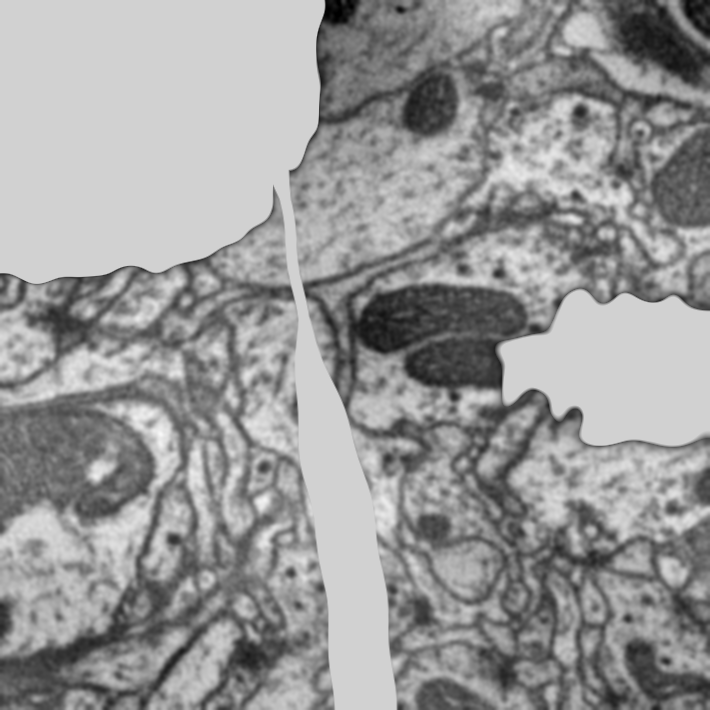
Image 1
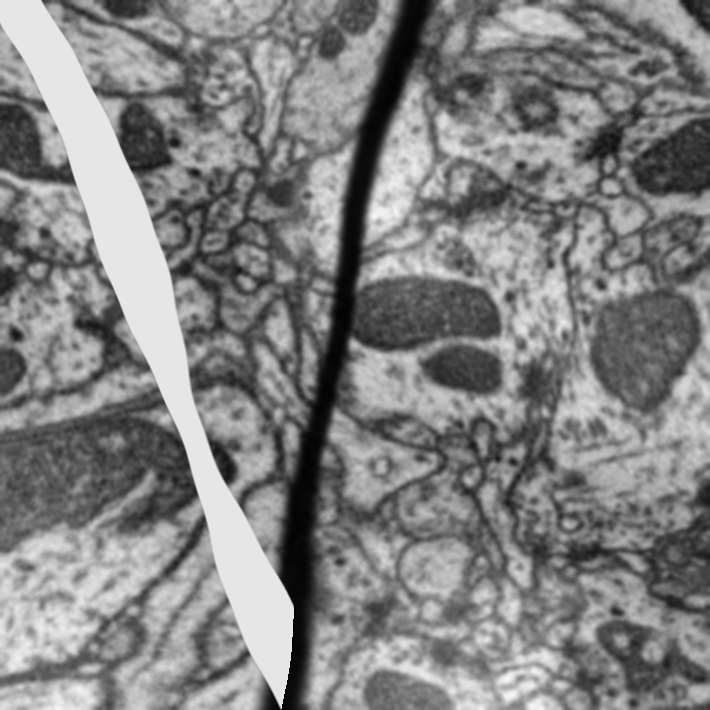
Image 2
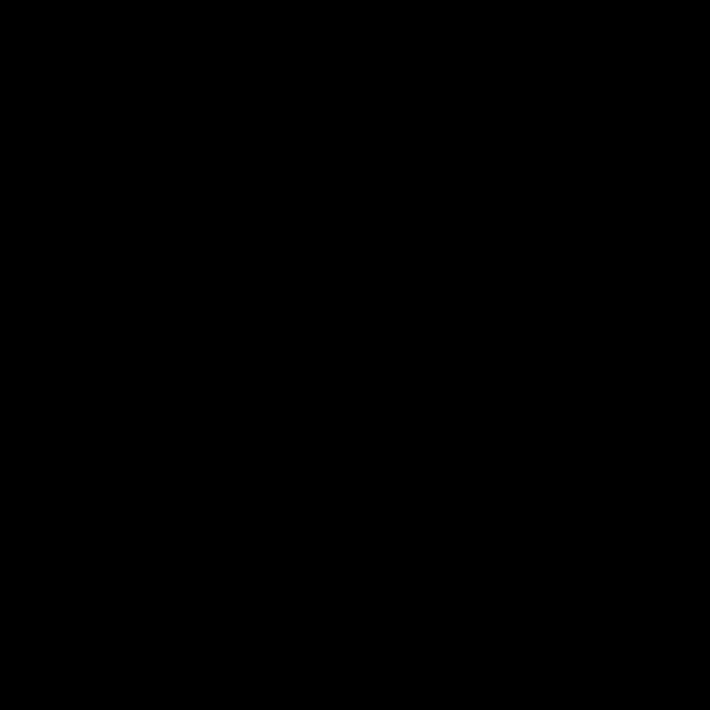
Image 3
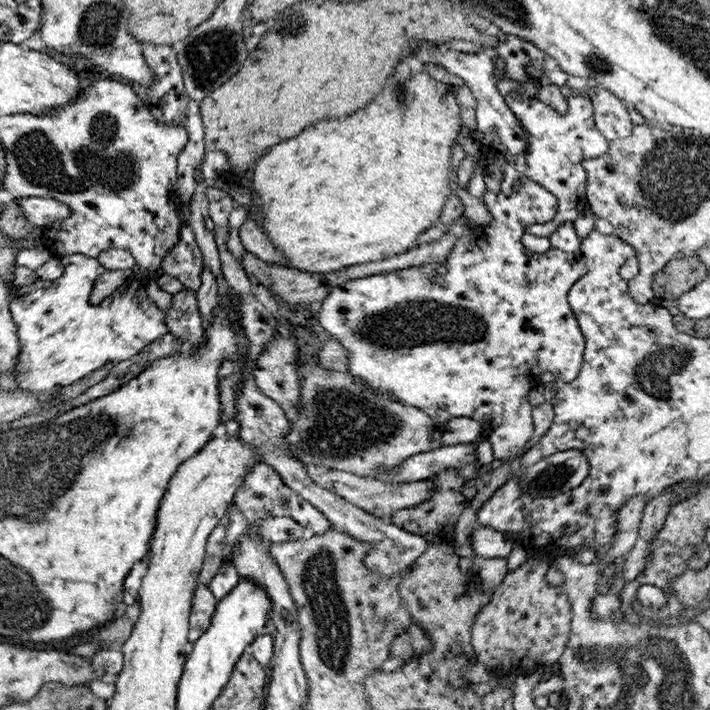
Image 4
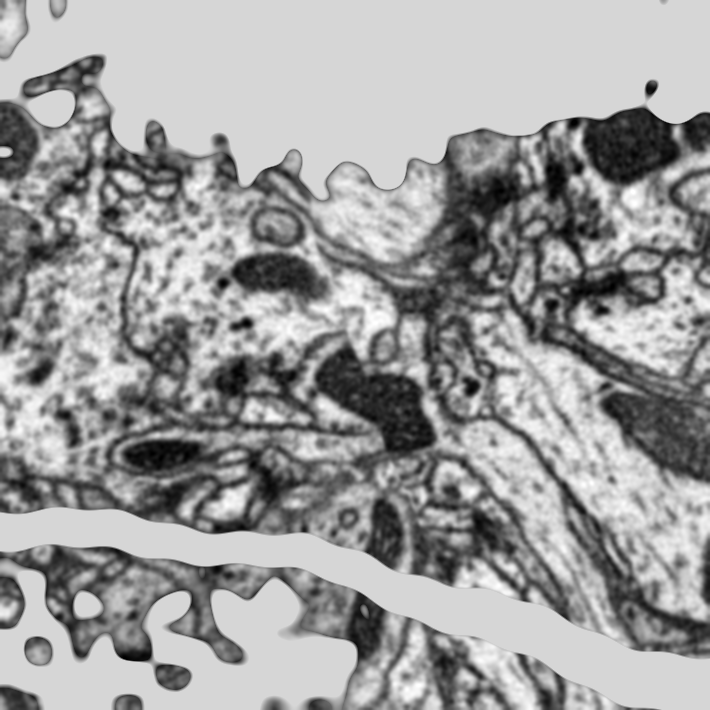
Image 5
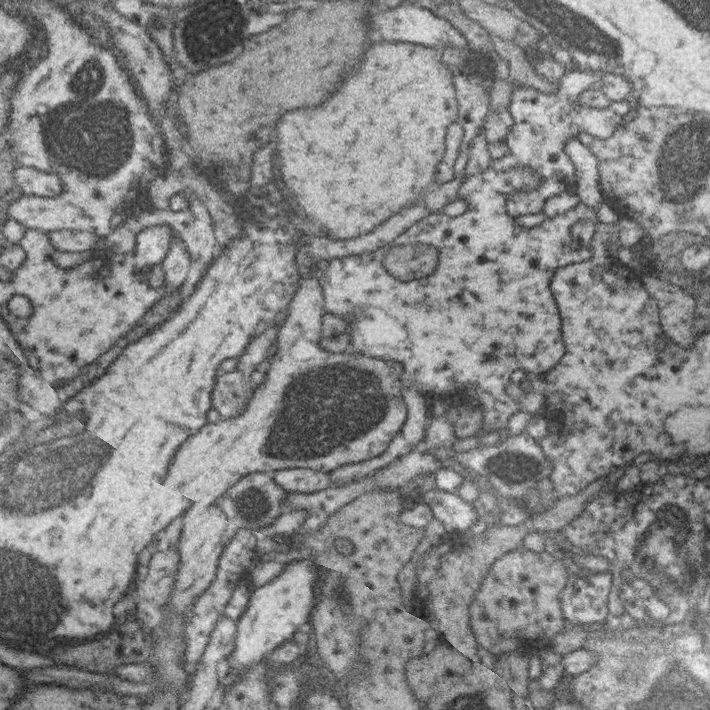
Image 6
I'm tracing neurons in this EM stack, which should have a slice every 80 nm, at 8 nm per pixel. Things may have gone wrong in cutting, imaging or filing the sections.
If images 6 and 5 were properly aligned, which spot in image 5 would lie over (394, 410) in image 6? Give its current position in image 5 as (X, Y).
(305, 380)

